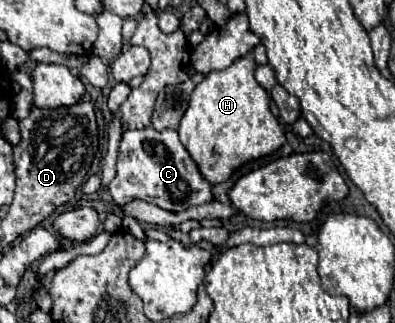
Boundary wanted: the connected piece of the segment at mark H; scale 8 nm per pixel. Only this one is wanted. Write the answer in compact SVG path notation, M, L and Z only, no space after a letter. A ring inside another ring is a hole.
M240 56L230 68L206 74L182 116L180 142L210 184L224 182L244 162L272 154L286 142L285 132L270 110L270 94L256 82L254 72L256 60Z

